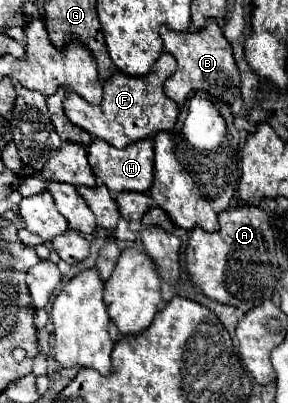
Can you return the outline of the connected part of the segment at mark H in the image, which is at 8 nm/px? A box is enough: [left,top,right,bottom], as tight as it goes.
[88,138,154,192]

